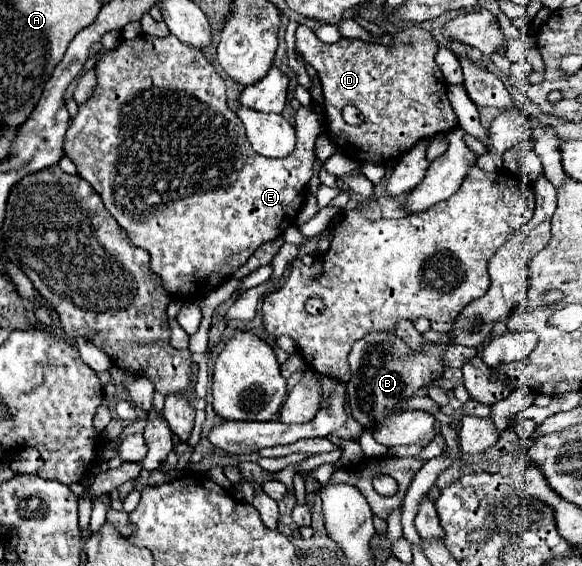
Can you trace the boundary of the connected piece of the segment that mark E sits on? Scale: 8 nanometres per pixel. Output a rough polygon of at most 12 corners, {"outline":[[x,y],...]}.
{"outline":[[175,35],[103,51],[65,155],[199,301],[305,203]]}

